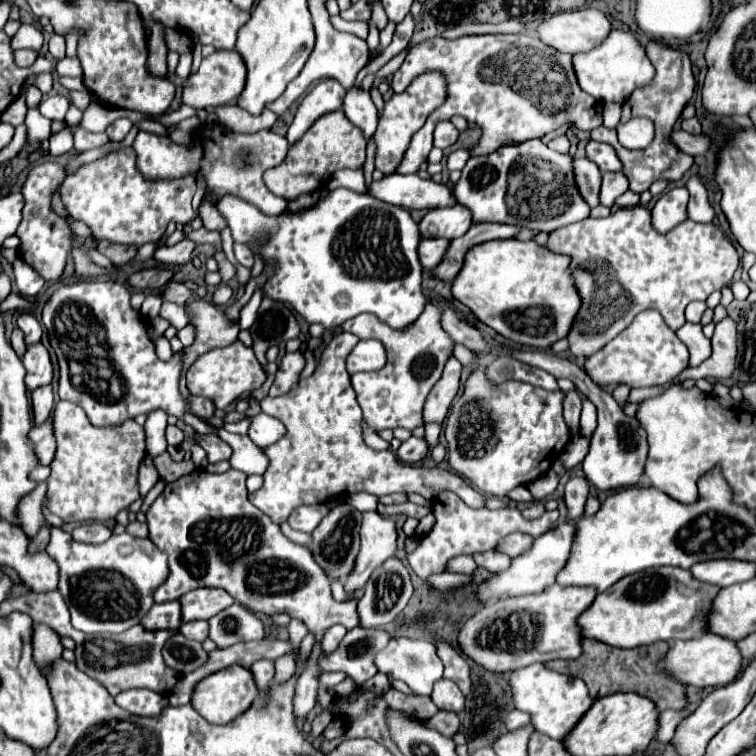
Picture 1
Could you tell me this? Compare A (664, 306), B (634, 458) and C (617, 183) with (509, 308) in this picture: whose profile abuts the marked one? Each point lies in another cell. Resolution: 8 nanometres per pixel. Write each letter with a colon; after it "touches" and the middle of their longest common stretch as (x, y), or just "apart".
A: touches (573, 280)
B: touches (533, 349)
C: apart

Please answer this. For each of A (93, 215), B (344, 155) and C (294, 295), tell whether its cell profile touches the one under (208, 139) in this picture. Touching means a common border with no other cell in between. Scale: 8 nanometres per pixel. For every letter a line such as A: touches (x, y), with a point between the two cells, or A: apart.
A: touches (158, 178)
B: touches (270, 168)
C: touches (249, 203)

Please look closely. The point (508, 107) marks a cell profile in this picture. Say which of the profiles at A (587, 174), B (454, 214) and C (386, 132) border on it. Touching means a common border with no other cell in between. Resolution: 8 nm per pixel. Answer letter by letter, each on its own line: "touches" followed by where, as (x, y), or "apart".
A: apart
B: apart
C: touches (430, 114)

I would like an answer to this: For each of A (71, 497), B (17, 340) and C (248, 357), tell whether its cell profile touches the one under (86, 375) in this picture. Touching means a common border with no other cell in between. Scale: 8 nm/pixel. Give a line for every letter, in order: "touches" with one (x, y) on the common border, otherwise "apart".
A: touches (90, 420)
B: apart
C: touches (205, 398)

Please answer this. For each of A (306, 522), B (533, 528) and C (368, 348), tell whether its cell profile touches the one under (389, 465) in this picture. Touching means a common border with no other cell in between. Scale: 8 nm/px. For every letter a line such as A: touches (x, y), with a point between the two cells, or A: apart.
A: touches (305, 504)
B: touches (461, 499)
C: touches (347, 357)

